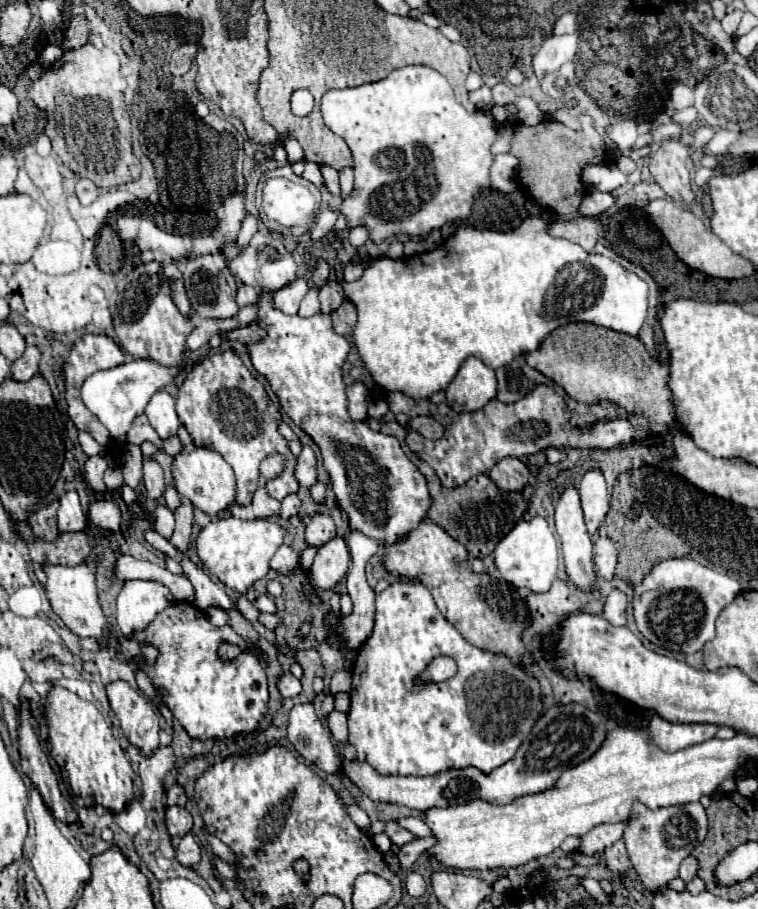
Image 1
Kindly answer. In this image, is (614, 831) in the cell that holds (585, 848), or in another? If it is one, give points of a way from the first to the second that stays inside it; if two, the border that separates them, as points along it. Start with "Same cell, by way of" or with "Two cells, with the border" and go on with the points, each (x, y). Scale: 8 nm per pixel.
Same cell, by way of (593, 836), (603, 828)

